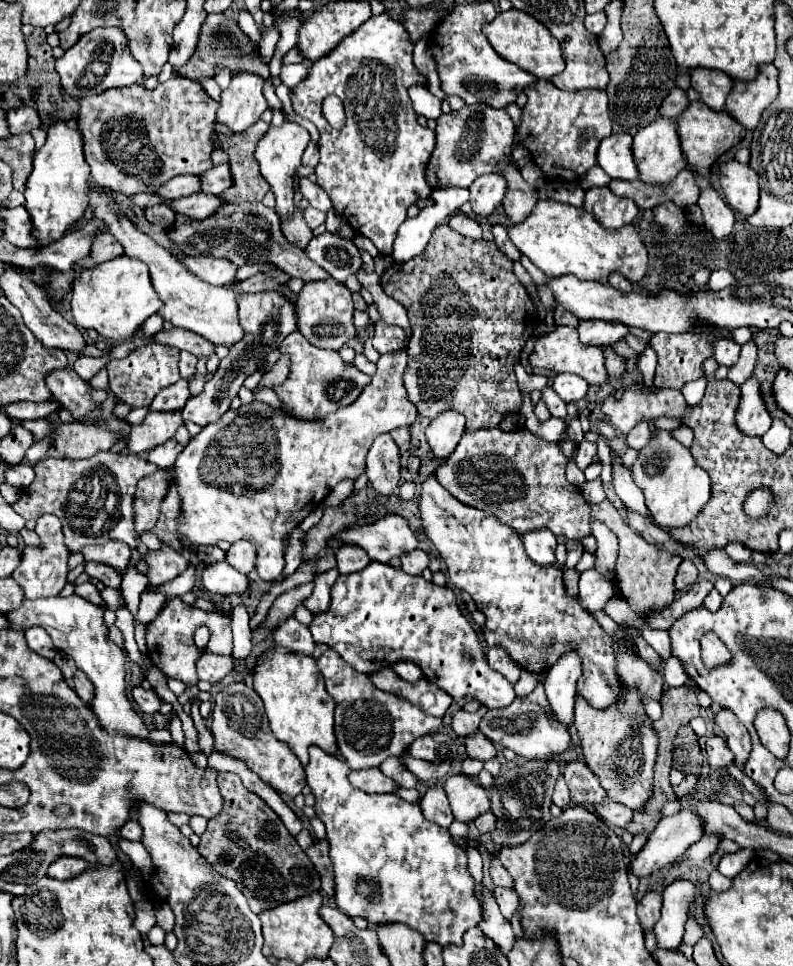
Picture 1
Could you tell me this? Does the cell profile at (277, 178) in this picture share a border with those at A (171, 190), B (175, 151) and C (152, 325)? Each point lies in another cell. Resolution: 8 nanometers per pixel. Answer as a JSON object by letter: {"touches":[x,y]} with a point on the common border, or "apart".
{"A":"apart","B":"apart","C":"apart"}

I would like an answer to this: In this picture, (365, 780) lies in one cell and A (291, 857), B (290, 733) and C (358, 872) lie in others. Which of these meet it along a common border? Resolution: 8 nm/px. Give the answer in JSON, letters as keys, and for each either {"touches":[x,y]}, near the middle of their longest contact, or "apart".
{"A":"apart","B":"apart","C":{"touches":[363,790]}}

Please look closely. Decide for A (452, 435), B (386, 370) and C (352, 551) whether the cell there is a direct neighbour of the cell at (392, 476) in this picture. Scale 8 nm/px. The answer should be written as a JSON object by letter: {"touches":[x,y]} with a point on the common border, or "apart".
{"A":"apart","B":{"touches":[370,446]},"C":"apart"}

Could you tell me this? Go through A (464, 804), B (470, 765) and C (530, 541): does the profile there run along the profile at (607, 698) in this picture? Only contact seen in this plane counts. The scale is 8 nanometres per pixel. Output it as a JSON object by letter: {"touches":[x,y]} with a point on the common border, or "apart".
{"A":"apart","B":"apart","C":{"touches":[530,558]}}

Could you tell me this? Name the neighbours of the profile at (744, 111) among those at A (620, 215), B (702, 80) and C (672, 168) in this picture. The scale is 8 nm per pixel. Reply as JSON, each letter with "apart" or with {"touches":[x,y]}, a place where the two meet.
{"A":"apart","B":{"touches":[728,94]},"C":"apart"}

